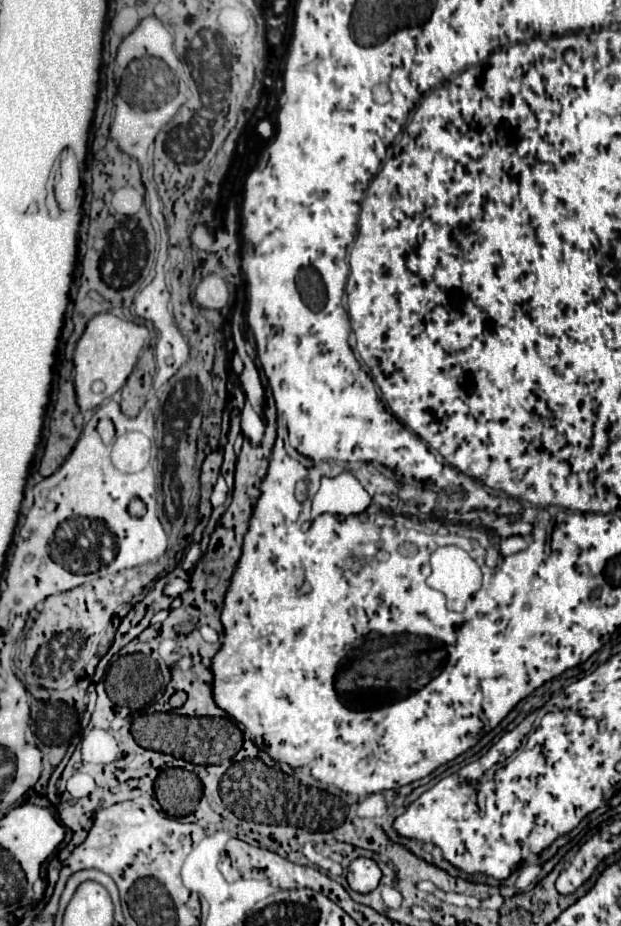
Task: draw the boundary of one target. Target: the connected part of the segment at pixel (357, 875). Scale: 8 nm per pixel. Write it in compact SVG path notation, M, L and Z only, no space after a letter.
M359 857L349 865L347 881L353 891L371 893L379 885L379 879L381 879L381 869L377 867L377 863L373 859Z

